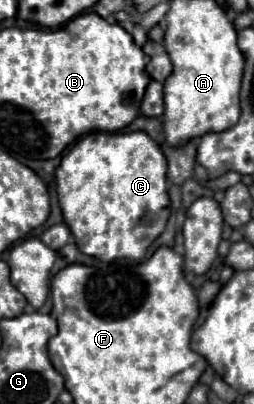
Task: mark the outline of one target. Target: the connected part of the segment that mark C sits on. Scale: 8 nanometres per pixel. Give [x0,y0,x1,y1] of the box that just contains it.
[55,131,169,261]

